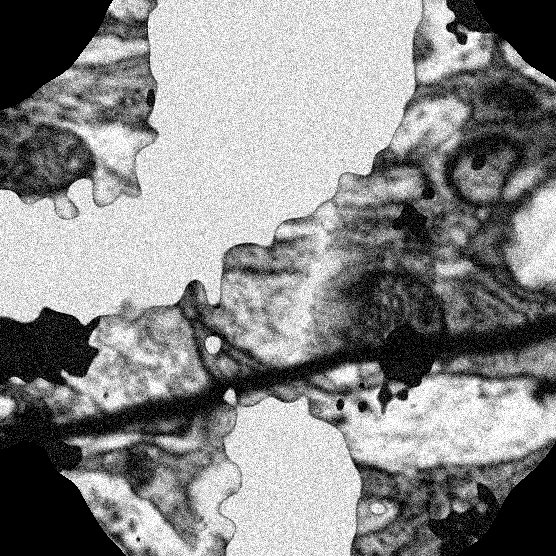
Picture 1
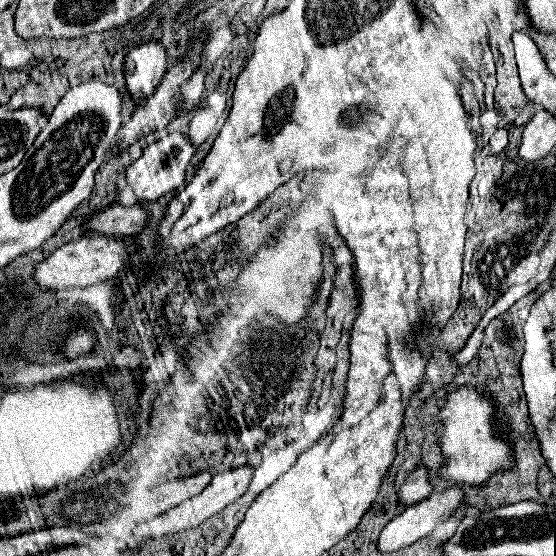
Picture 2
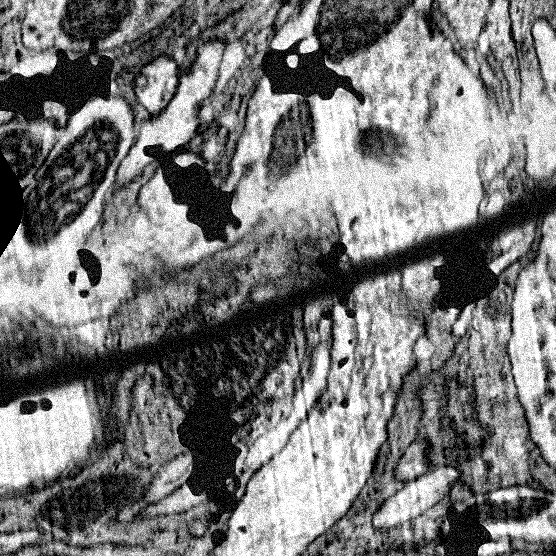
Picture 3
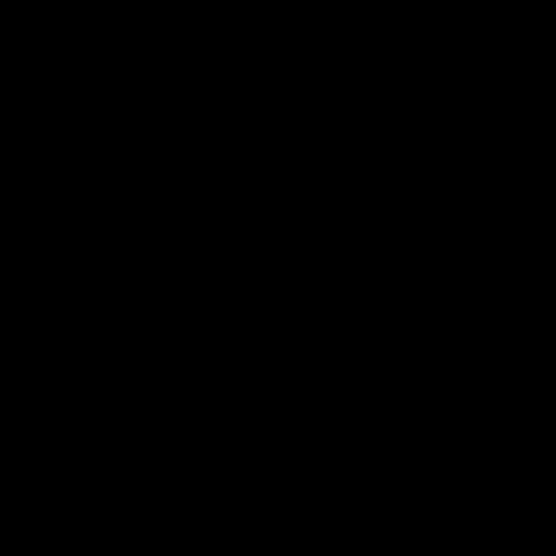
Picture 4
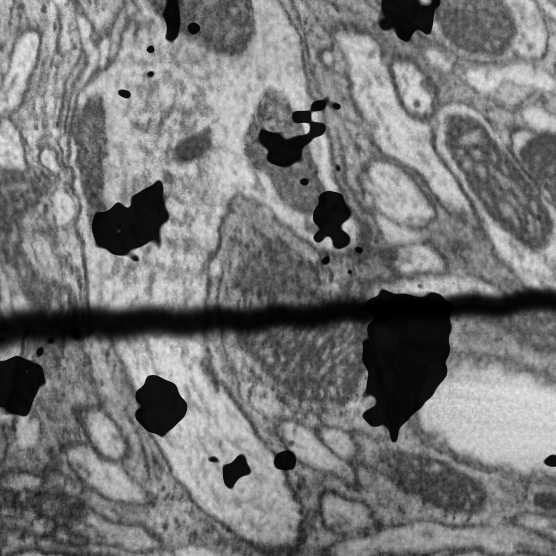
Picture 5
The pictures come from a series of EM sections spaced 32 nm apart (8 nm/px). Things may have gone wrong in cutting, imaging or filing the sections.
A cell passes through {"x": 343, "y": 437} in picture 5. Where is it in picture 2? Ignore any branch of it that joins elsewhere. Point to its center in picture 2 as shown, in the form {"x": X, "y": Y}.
{"x": 166, "y": 496}

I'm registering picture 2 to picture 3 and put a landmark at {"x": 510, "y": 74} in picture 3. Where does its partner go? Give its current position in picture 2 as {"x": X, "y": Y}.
{"x": 489, "y": 77}

